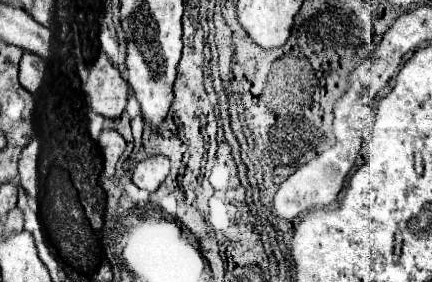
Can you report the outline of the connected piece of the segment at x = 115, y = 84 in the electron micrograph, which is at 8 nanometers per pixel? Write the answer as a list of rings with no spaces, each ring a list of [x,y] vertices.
[[[101,54],[93,60],[93,64],[79,62],[77,76],[81,80],[81,92],[93,112],[105,118],[119,118],[123,114],[131,88],[109,58]]]

